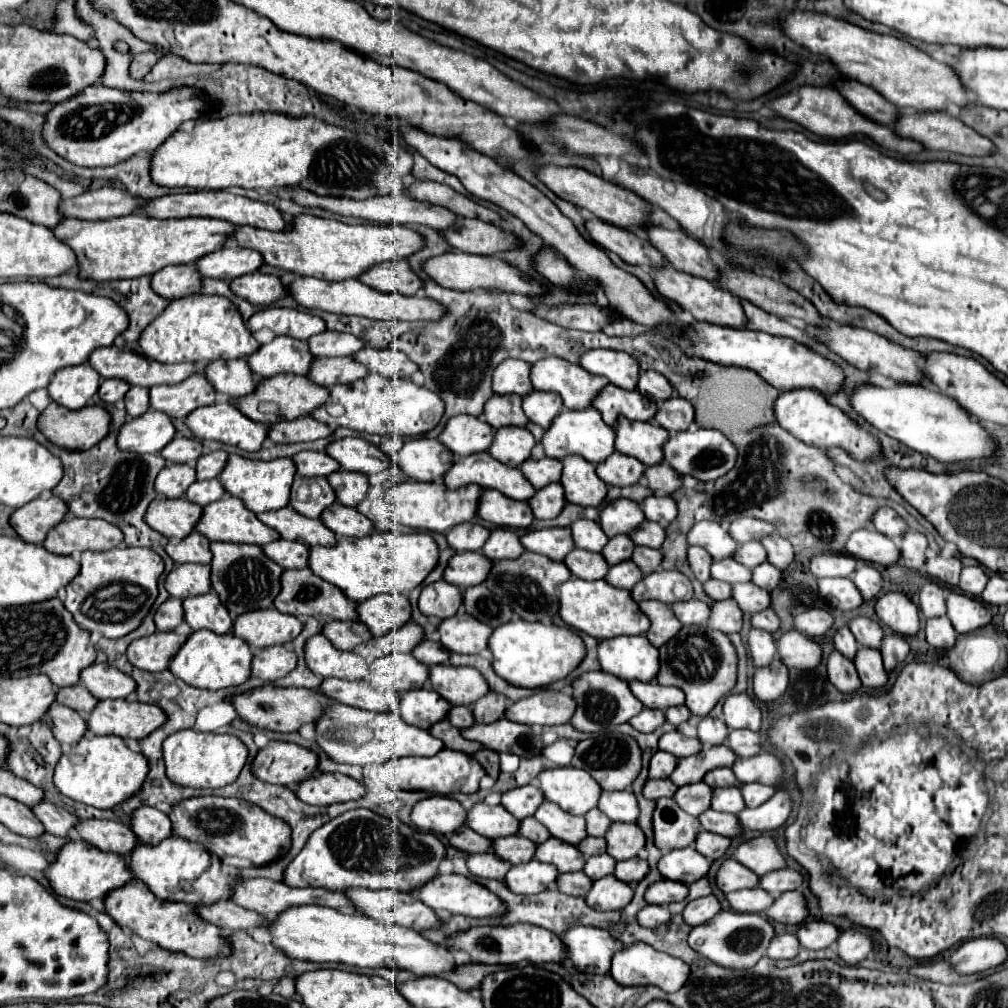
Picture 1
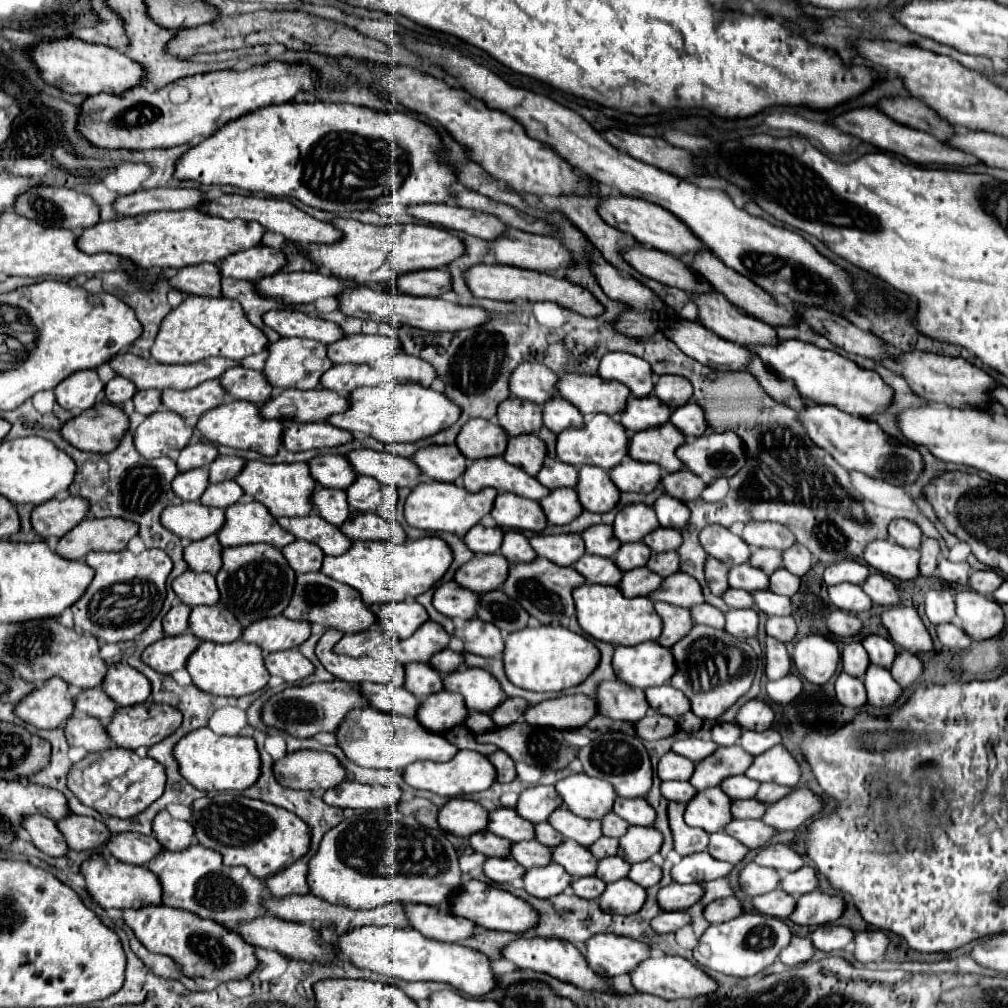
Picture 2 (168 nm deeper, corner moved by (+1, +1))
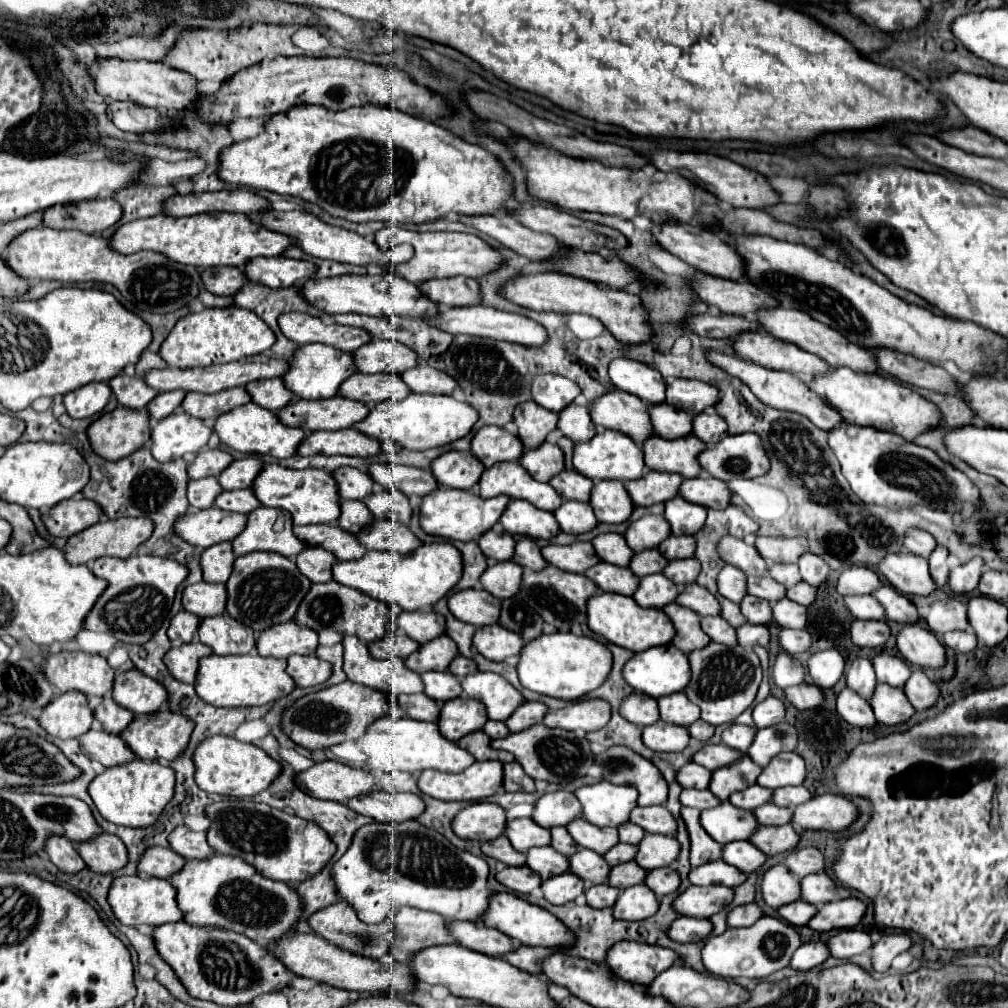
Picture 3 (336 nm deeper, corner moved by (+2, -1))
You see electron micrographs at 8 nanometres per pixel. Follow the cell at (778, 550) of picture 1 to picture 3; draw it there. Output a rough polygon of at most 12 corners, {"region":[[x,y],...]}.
{"region":[[809,552],[799,558],[801,578],[811,586],[823,584],[831,568]]}

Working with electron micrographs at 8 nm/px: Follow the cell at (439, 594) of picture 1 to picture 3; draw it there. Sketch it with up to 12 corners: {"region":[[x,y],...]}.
{"region":[[481,588],[449,598],[449,610],[473,626],[497,624],[501,600]]}

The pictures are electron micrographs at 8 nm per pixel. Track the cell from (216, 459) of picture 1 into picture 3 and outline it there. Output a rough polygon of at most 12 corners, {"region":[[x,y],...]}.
{"region":[[259,458],[235,460],[219,476],[225,490],[251,488],[261,472]]}

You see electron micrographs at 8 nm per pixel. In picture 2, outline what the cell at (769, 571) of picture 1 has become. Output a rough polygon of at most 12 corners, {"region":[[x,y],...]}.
{"region":[[784,568],[772,572],[770,588],[776,594],[792,596],[800,578]]}

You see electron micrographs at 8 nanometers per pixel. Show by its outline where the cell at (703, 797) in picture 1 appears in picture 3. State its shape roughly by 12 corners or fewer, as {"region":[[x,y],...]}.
{"region":[[729,802],[701,812],[717,842],[749,840],[761,824]]}

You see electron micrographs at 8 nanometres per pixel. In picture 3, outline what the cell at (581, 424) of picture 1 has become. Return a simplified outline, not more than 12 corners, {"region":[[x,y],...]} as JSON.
{"region":[[603,428],[575,444],[573,466],[591,480],[639,480],[643,450]]}

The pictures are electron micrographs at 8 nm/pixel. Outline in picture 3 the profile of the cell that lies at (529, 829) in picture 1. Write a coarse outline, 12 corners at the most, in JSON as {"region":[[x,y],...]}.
{"region":[[551,828],[551,846],[571,856],[579,846],[567,828]]}

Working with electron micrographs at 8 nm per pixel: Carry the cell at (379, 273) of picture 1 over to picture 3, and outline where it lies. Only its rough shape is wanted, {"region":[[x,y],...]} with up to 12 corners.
{"region":[[467,276],[427,280],[421,292],[445,308],[481,304]]}

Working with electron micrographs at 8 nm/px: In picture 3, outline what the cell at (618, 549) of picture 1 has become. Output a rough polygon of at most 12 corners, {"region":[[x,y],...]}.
{"region":[[653,548],[635,554],[635,576],[663,572],[667,558]]}

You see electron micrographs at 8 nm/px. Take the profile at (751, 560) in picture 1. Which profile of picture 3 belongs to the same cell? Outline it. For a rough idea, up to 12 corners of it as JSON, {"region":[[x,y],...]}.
{"region":[[773,564],[769,576],[785,588],[801,582],[797,564]]}

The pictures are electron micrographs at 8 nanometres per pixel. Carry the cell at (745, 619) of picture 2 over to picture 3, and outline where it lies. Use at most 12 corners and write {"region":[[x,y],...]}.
{"region":[[759,624],[737,628],[739,644],[769,646],[769,628]]}

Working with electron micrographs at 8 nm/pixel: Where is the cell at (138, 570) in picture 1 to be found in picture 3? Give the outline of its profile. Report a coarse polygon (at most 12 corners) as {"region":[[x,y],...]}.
{"region":[[159,556],[99,558],[109,582],[85,628],[145,644],[189,570]]}

